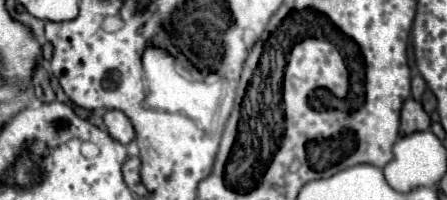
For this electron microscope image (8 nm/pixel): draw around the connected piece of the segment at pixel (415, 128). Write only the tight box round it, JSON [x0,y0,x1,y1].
[401,98,431,136]

